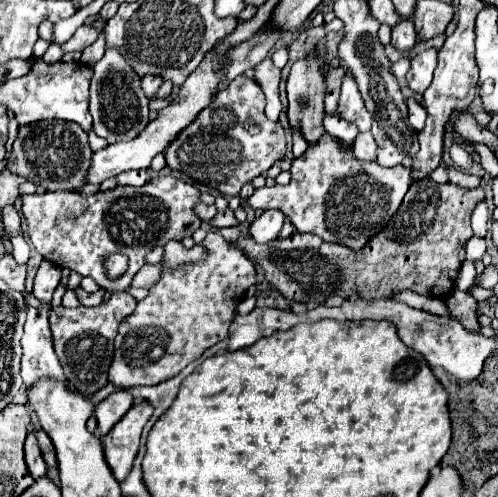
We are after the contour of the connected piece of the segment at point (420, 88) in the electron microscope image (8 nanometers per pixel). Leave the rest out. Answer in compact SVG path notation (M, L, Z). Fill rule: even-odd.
M436 48L424 50L422 54L418 54L418 56L412 58L412 68L406 74L406 80L408 80L408 86L414 92L422 94L430 86L436 62L438 62L438 50Z

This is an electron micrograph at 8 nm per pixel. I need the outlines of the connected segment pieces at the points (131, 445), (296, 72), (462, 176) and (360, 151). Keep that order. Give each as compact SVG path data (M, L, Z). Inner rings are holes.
M140 402L128 410L128 414L102 438L106 462L116 476L116 480L124 480L134 464L140 446L140 434L144 424L150 420L154 406L150 402Z
M316 54L316 58L304 58L292 64L288 76L288 118L292 126L298 126L304 138L314 144L322 134L322 116L324 116L324 78L320 74L320 66L324 60Z
M447 166L450 182L458 184L463 188L477 188L480 186L480 180L477 176L465 174L462 170L457 170L451 166Z
M362 132L356 136L354 144L354 154L360 158L360 160L374 160L376 158L376 142L372 138L370 132Z

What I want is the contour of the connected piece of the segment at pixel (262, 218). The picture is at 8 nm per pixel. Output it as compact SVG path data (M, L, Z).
M266 210L250 224L250 236L256 242L260 242L260 244L272 242L272 240L278 238L278 234L280 234L280 230L284 226L284 220L286 220L284 212L280 212L280 210Z

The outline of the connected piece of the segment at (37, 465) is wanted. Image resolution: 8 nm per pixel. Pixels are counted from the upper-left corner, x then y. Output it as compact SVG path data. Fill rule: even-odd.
M30 430L28 438L26 438L26 446L24 446L24 454L26 454L26 464L28 470L34 478L40 478L46 474L46 462L42 458L42 452L38 448L38 440L36 440L36 432Z

